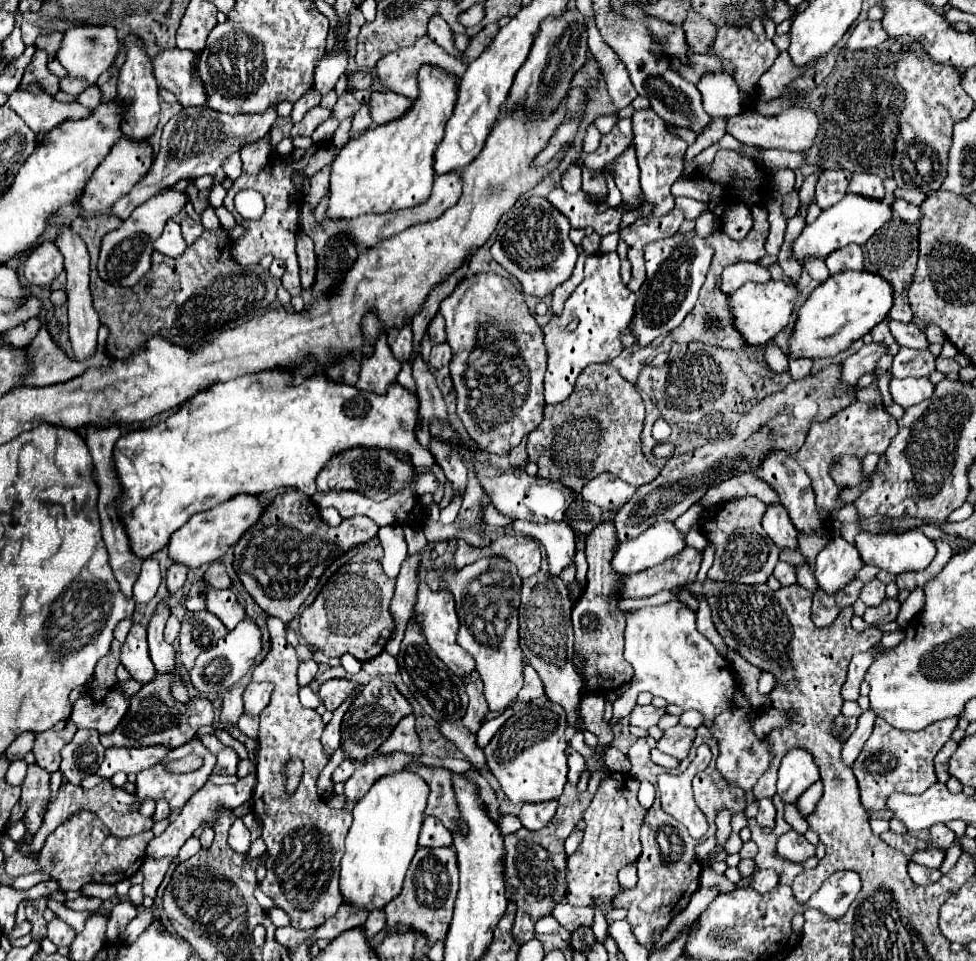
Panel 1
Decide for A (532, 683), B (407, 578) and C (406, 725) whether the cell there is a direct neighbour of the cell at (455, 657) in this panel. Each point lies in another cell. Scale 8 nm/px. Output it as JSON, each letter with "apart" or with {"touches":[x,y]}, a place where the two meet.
{"A":"apart","B":{"touches":[416,598]},"C":"apart"}

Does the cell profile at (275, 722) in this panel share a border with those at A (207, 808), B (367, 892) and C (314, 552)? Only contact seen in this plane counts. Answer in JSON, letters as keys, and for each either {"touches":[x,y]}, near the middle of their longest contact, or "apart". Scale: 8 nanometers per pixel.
{"A":{"touches":[254,785]},"B":{"touches":[341,858]},"C":{"touches":[278,618]}}

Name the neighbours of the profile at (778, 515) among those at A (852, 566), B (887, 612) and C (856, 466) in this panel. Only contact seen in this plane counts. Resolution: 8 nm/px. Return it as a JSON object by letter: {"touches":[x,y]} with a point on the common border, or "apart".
{"A":"apart","B":"apart","C":"apart"}

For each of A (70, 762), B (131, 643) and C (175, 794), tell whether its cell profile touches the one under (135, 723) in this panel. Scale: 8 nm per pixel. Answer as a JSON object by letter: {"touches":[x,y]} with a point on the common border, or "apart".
{"A":{"touches":[101,744]},"B":{"touches":[151,680]},"C":{"touches":[185,742]}}

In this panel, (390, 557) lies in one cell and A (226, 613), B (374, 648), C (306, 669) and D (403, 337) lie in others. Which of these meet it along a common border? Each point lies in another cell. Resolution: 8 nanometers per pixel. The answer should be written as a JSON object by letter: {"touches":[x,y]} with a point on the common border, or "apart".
{"A":"apart","B":{"touches":[386,573]},"C":"apart","D":"apart"}

